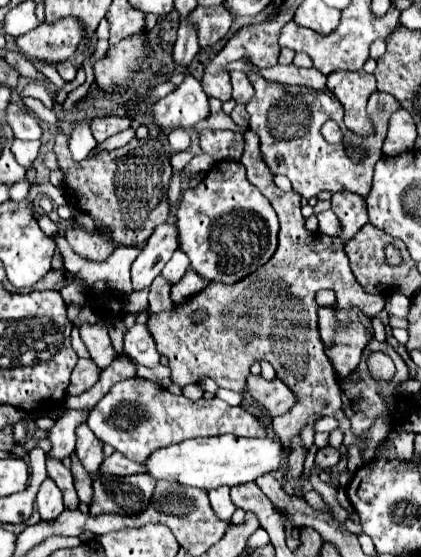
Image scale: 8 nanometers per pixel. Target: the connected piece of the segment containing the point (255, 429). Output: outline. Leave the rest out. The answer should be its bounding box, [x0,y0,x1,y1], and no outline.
[88,378,266,464]

